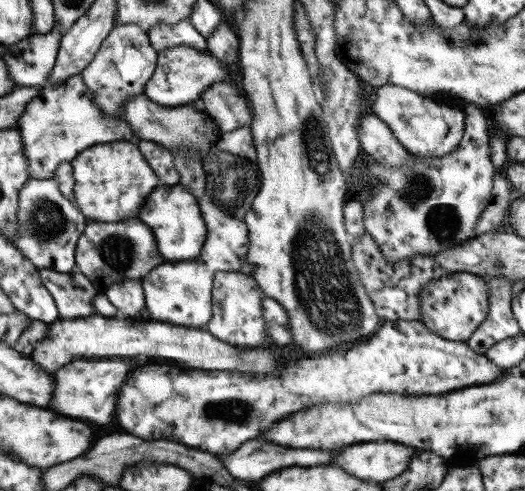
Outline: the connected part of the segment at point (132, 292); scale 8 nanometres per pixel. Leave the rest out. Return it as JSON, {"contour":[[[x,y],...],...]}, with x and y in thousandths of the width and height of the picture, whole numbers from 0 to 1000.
{"contour":[[[236,570],[194,587],[206,615],[244,650],[255,648],[274,627],[272,589],[267,570]]]}

